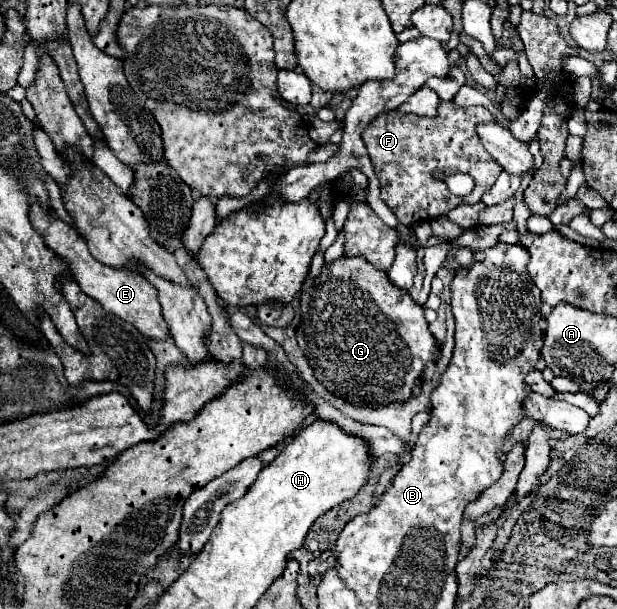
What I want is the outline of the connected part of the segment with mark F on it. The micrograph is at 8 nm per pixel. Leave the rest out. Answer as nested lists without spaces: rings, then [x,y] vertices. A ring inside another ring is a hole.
[[[440,101],[436,117],[402,115],[388,111],[378,115],[364,129],[362,141],[380,179],[380,197],[396,213],[400,223],[414,226],[428,217],[436,219],[446,215],[458,203],[478,203],[484,191],[494,185],[502,165],[492,161],[490,153],[484,149],[484,145],[480,145],[480,137],[476,133],[478,123],[488,121],[494,121],[494,117],[486,107],[458,107],[454,101]],[[436,171],[444,175],[468,173],[476,181],[476,187],[470,195],[456,197],[454,193],[450,193],[444,179],[434,177]]]

